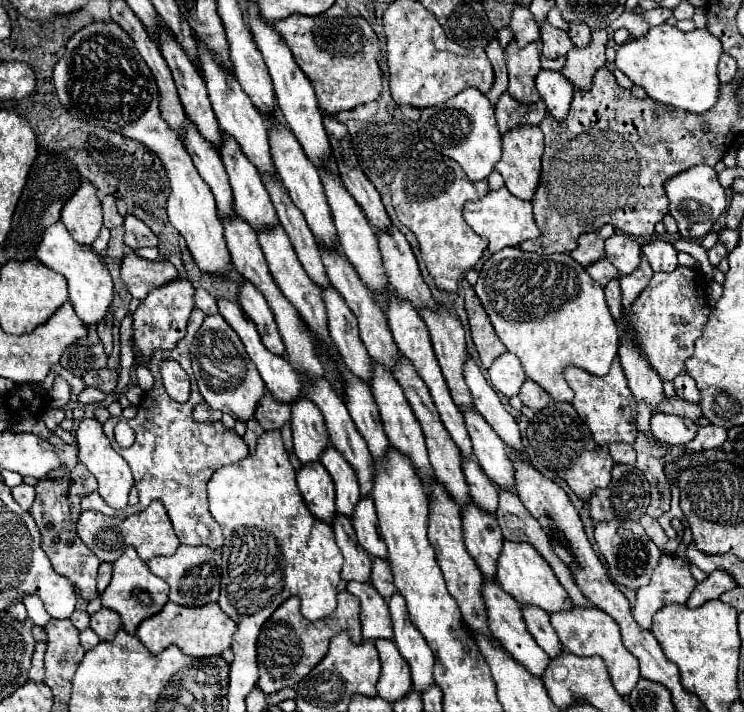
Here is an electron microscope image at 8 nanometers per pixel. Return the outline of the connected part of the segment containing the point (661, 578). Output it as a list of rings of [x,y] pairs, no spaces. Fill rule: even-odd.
[[[664,554],[660,558],[660,564],[656,566],[652,580],[648,586],[642,586],[636,592],[636,604],[634,604],[634,618],[638,626],[650,628],[652,616],[666,604],[678,602],[684,604],[688,596],[692,594],[696,586],[696,580],[692,584],[690,564],[676,554]]]

